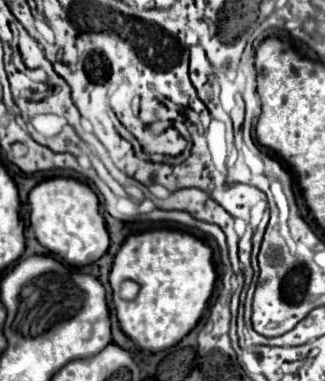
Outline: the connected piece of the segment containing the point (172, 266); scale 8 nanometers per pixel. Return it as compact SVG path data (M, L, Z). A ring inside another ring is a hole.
M168 228L128 236L120 244L110 270L112 300L122 332L128 334L138 348L148 352L166 350L178 344L203 316L216 281L212 251L196 236ZM124 280L140 284L136 298L120 298L118 288Z

